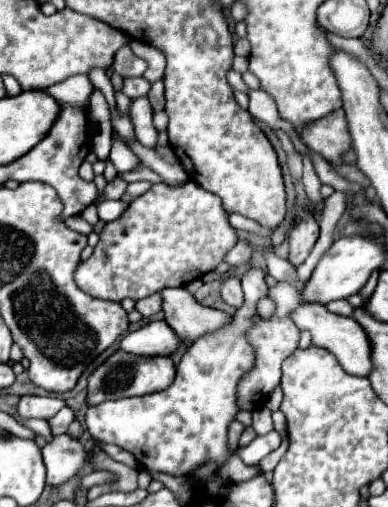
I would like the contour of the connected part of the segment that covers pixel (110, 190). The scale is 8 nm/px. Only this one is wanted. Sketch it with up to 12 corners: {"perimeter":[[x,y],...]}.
{"perimeter":[[119,177],[108,183],[99,203],[120,200],[128,183]]}

